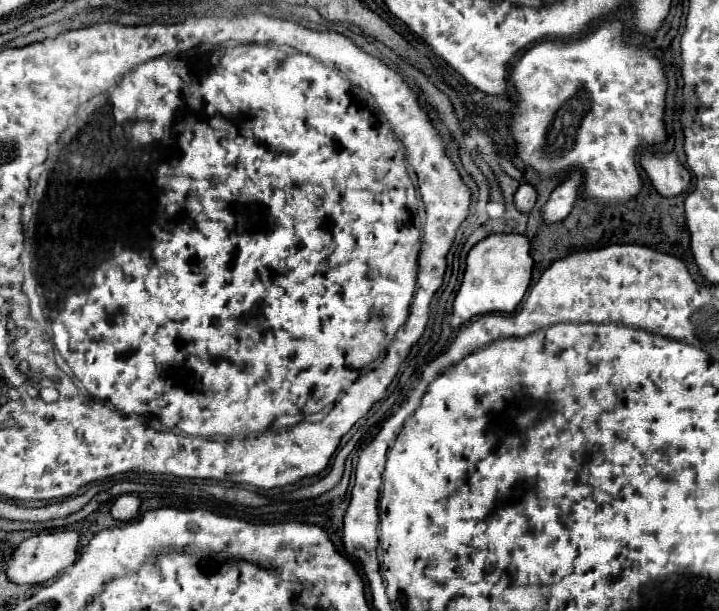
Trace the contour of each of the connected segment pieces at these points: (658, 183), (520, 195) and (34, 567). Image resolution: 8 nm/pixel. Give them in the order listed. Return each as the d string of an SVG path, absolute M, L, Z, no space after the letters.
M644 154L640 160L642 168L652 180L652 186L658 194L672 198L688 190L690 172L678 162L676 154Z
M522 184L514 196L516 210L528 214L534 208L534 202L536 202L536 190L530 184Z
M58 530L52 534L40 534L24 540L14 552L10 562L6 564L6 576L14 584L40 584L56 574L68 570L76 560L76 546L78 546L78 532L74 530Z

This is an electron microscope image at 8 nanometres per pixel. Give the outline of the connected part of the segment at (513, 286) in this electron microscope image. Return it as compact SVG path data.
M490 234L480 240L466 258L466 272L462 286L454 298L450 326L458 328L474 316L502 312L510 314L524 298L532 276L530 242L522 234Z

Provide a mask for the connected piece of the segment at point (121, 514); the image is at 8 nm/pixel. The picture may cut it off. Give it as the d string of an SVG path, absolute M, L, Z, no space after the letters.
M122 494L112 502L110 514L114 520L128 522L138 516L138 510L140 510L140 500L134 494Z

